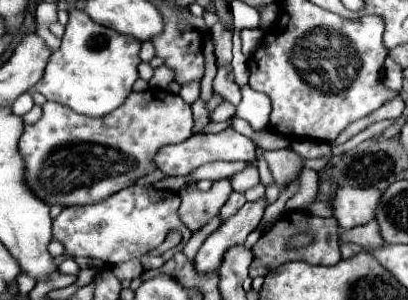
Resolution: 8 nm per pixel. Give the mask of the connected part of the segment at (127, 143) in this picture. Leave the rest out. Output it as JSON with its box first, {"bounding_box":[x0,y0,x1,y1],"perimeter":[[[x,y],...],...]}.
{"bounding_box":[19,91,193,205],"perimeter":[[[131,91],[129,97],[119,105],[113,113],[105,117],[85,117],[73,113],[69,107],[61,103],[47,101],[43,105],[43,115],[37,123],[25,125],[23,135],[19,139],[19,153],[25,161],[25,183],[47,205],[91,205],[99,203],[113,193],[131,187],[139,177],[145,177],[157,169],[153,157],[165,145],[181,143],[193,135],[193,115],[191,107],[169,91]]]}

